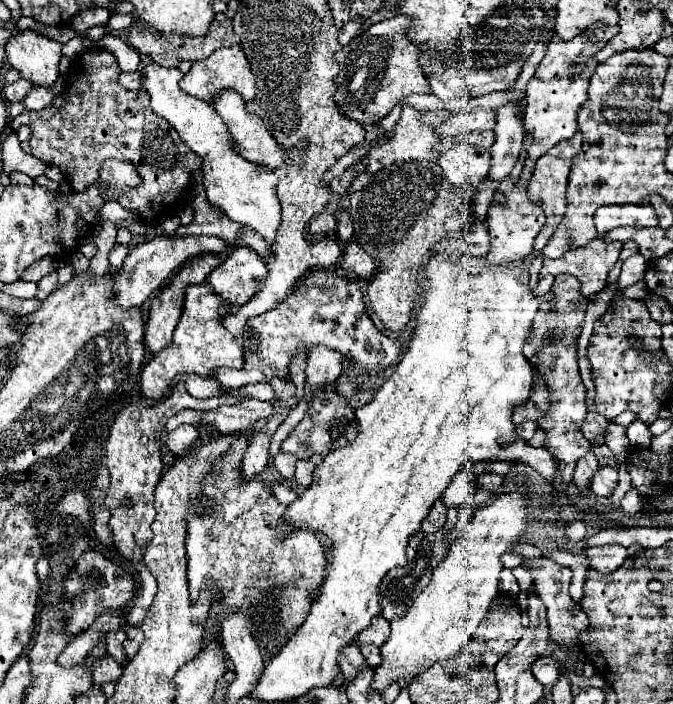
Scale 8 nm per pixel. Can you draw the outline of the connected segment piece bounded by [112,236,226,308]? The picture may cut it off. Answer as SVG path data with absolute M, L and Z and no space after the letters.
M158 236L150 242L138 244L130 250L130 254L126 256L122 268L116 272L116 280L114 280L114 300L116 306L120 308L132 308L132 306L142 306L146 302L146 298L150 296L150 292L154 292L156 288L162 286L164 280L168 280L178 266L182 266L188 256L198 256L204 252L214 252L214 254L222 254L226 250L224 240L216 238L216 236L184 236L184 238L166 238L166 236Z

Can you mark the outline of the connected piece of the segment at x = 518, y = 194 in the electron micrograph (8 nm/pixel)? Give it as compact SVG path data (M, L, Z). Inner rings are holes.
M502 184L498 190L498 202L494 202L486 214L488 232L490 232L490 252L486 256L488 264L500 266L524 260L532 252L532 244L536 234L546 222L546 214L542 206L532 204L528 200L526 188L520 188L518 184Z

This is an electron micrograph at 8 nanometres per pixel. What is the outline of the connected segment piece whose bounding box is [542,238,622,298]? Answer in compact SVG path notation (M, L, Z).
M594 238L590 244L570 250L558 260L544 258L542 276L572 274L580 282L580 294L584 298L592 298L606 286L608 272L616 264L620 250L620 242L604 242L602 238Z

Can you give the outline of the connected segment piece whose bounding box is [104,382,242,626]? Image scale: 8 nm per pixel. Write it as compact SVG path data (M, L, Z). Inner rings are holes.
M178 382L178 386L172 390L172 394L156 406L140 406L140 404L126 406L116 416L116 422L110 428L110 436L108 436L108 444L105 448L106 462L104 462L110 468L110 490L108 490L104 502L105 506L108 506L110 512L112 512L110 528L114 532L114 540L116 540L116 546L120 550L120 556L134 566L134 576L138 578L138 592L142 592L142 594L134 596L130 612L128 612L130 622L134 626L140 626L140 622L144 620L146 610L148 610L148 606L150 606L150 602L154 600L154 594L156 594L156 580L152 578L148 568L142 564L142 554L144 554L144 546L152 538L150 524L156 516L156 512L154 512L154 488L156 488L160 474L162 474L160 446L162 446L164 426L166 426L168 418L174 416L178 410L184 410L184 408L210 410L210 408L218 408L222 404L234 404L234 402L240 402L240 400L242 398L232 398L232 396L198 400L198 398L192 398L186 392L182 382Z

